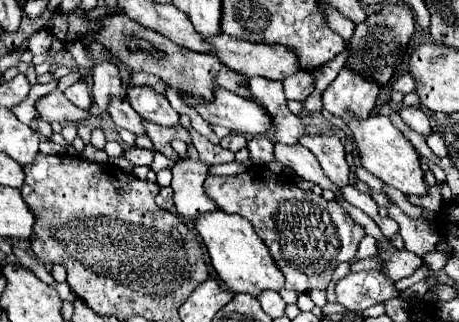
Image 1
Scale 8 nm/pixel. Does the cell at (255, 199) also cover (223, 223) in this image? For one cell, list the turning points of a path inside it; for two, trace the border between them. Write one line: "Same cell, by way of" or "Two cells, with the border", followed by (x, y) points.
Two cells, with the border (220, 209), (227, 214), (242, 216), (251, 222), (255, 232), (263, 239), (273, 260), (275, 260), (279, 270), (283, 272), (285, 277)

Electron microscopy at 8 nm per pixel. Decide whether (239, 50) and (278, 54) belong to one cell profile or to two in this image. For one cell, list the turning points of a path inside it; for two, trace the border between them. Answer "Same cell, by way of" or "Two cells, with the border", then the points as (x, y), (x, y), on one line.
Same cell, by way of (255, 49)

